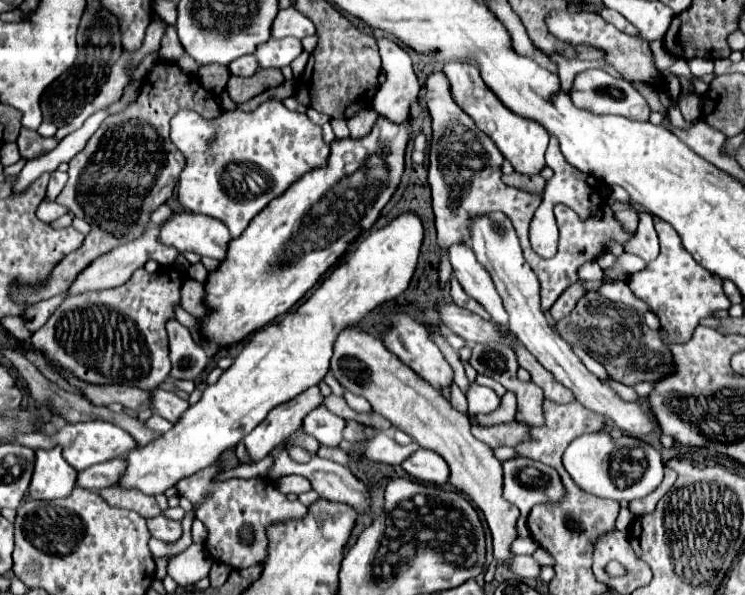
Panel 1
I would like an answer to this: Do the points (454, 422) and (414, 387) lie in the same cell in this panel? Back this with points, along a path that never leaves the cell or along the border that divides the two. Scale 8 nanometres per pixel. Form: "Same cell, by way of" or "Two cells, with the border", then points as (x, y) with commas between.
Same cell, by way of (435, 402)

